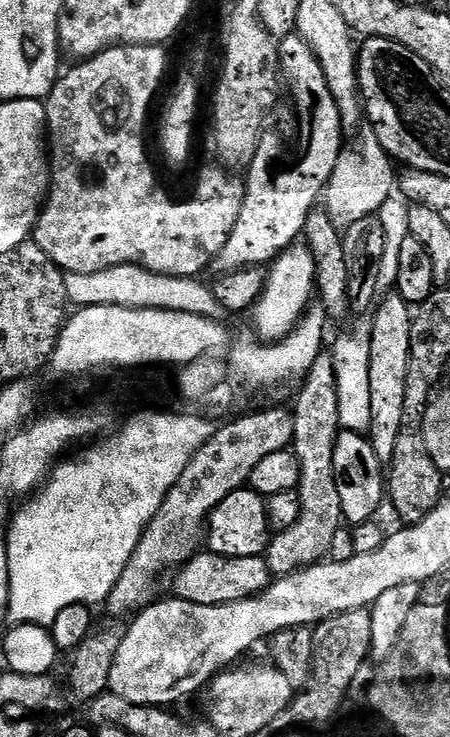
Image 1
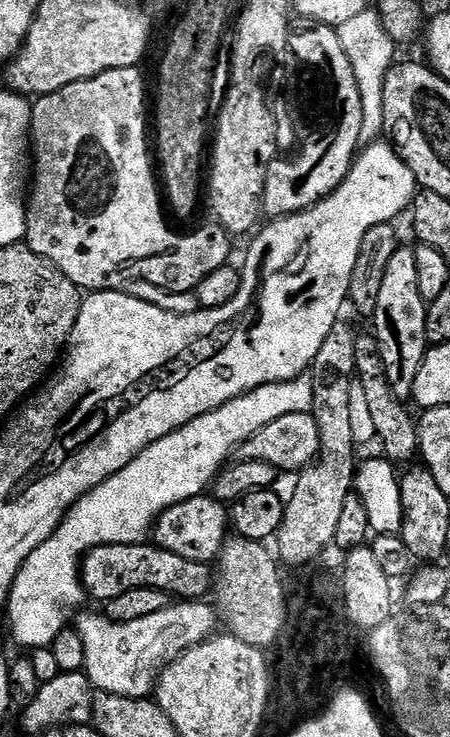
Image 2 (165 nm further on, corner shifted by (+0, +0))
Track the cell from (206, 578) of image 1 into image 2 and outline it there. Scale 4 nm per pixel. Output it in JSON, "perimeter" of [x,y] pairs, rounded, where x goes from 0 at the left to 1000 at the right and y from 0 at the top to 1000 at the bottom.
{"perimeter":[[[338,735],[307,738],[229,738],[187,750],[178,768],[178,791],[189,805],[220,817],[280,806],[280,801],[360,801],[400,817],[444,817],[473,802],[476,776],[464,767],[396,757]]]}

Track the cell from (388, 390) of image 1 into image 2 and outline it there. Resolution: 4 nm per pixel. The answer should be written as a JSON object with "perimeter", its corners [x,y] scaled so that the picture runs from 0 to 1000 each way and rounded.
{"perimeter":[[[893,334],[880,341],[876,350],[867,350],[831,430],[831,460],[844,476],[849,497],[858,497],[867,529],[876,529],[876,535],[893,544],[913,539],[920,513],[929,513],[929,502],[956,471],[947,448],[951,414],[944,412],[938,399],[929,399],[929,360],[920,350],[922,343],[922,335]]]}

